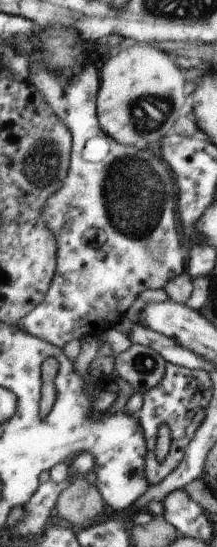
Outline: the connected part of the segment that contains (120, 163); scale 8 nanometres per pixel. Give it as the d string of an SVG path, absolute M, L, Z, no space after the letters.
M32 65L34 69L32 75L28 75L32 79L34 87L40 87L38 91L46 95L46 101L51 110L59 116L59 119L67 126L71 132L71 161L68 166L68 173L64 176L64 183L60 185L60 189L54 195L48 197L48 203L44 203L44 223L47 224L48 231L52 231L52 237L56 239L56 261L54 275L52 276L50 285L42 298L42 301L35 305L35 309L27 315L24 315L22 321L18 323L20 329L24 329L28 334L44 339L46 343L50 343L56 347L64 347L68 341L72 339L80 339L87 333L98 333L102 329L112 328L110 319L118 319L130 305L132 301L138 297L139 293L146 289L161 289L168 279L178 277L180 273L184 273L184 263L182 263L182 255L180 255L180 243L178 243L178 233L176 233L176 223L174 223L174 215L176 215L176 187L174 187L174 179L170 175L170 168L164 161L160 161L158 157L154 157L150 151L144 151L131 145L118 145L117 140L113 140L111 136L105 133L99 126L98 112L96 111L96 99L99 93L98 71L94 71L92 65L82 67L82 71L74 77L62 77L62 75L52 75L48 71L44 71L42 67Z

